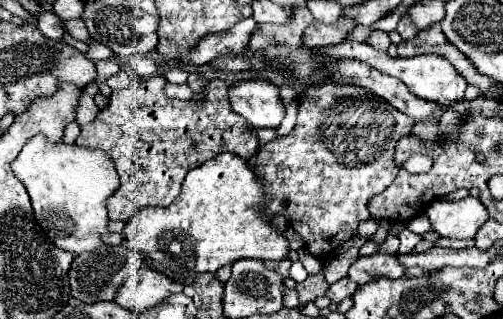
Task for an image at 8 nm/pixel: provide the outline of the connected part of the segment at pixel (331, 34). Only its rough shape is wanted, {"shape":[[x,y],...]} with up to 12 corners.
{"shape":[[349,17],[303,31],[305,47],[317,49],[345,41],[355,27]]}

